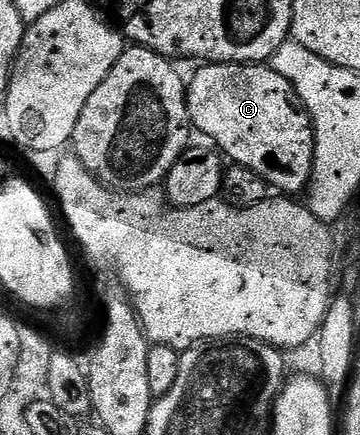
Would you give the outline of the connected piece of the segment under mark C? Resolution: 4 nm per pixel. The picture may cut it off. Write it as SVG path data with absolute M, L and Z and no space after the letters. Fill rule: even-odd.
M205 63L200 66L201 70L194 75L193 81L188 82L187 85L187 100L189 102L189 119L194 130L197 129L205 137L210 137L215 144L216 148L220 150L226 158L230 157L230 162L233 165L242 165L244 169L250 169L255 171L255 175L259 175L262 179L268 183L274 190L282 189L282 194L285 195L297 195L293 193L304 194L306 190L310 188L313 179L313 160L315 159L315 153L317 151L317 138L313 134L313 121L309 117L309 113L305 109L305 106L301 104L299 95L291 87L291 83L287 79L283 79L283 75L279 75L265 63L258 63L255 65L223 65L220 63Z

